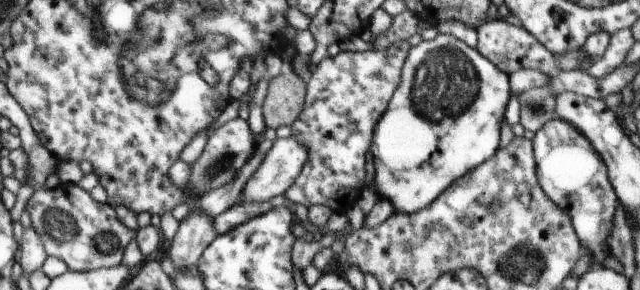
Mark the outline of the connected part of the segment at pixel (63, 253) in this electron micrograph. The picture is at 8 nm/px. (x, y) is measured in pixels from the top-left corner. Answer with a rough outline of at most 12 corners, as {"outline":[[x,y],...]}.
{"outline":[[80,184],[28,199],[46,253],[70,270],[117,266],[137,236]]}

